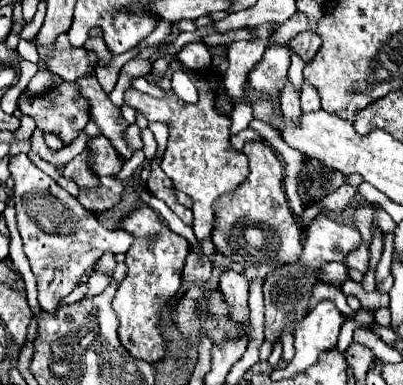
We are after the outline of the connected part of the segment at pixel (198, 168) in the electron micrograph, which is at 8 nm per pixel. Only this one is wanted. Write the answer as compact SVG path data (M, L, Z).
M173 60L167 70L167 76L159 82L159 88L163 88L167 92L165 98L153 98L153 96L147 96L147 94L141 94L141 92L129 88L125 92L125 102L131 108L143 112L145 118L149 118L149 120L159 120L159 122L171 124L169 142L167 142L165 158L161 162L161 170L173 180L173 186L177 190L183 190L185 194L189 194L193 198L193 216L195 216L195 222L199 222L199 224L193 224L193 230L197 234L197 242L203 242L205 238L211 236L211 230L213 230L213 218L215 218L213 202L219 196L231 194L241 186L241 182L249 174L249 160L243 152L237 152L229 144L231 120L229 120L229 116L221 116L215 112L213 92L205 92L205 88L201 88L201 96L199 96L197 104L185 104L185 102L177 100L177 96L173 96L173 92L169 92L169 72L173 72L173 68L177 68L177 64L181 64L181 62Z

